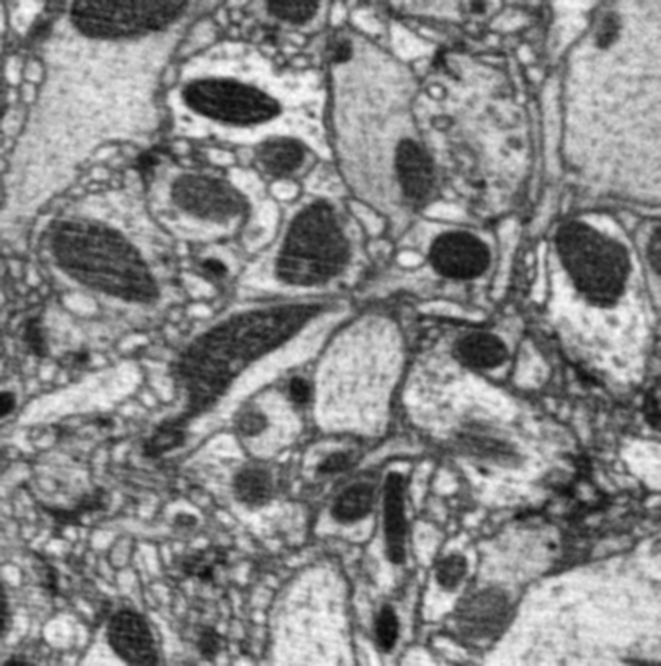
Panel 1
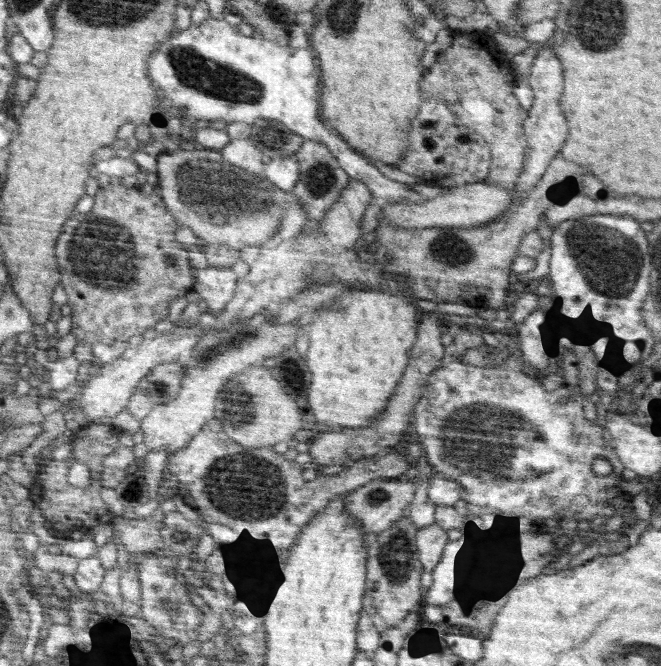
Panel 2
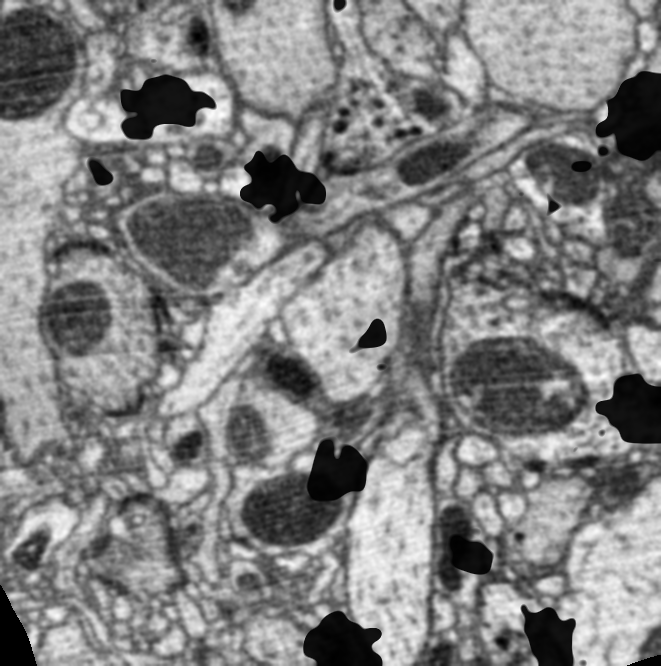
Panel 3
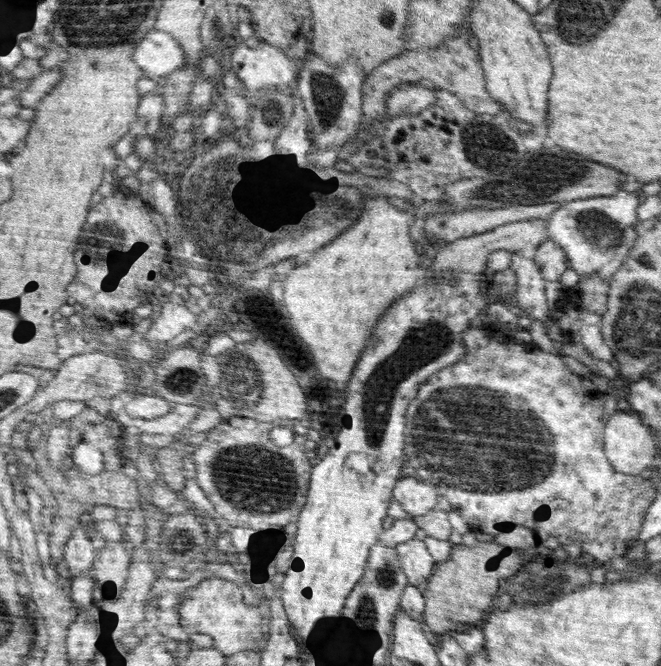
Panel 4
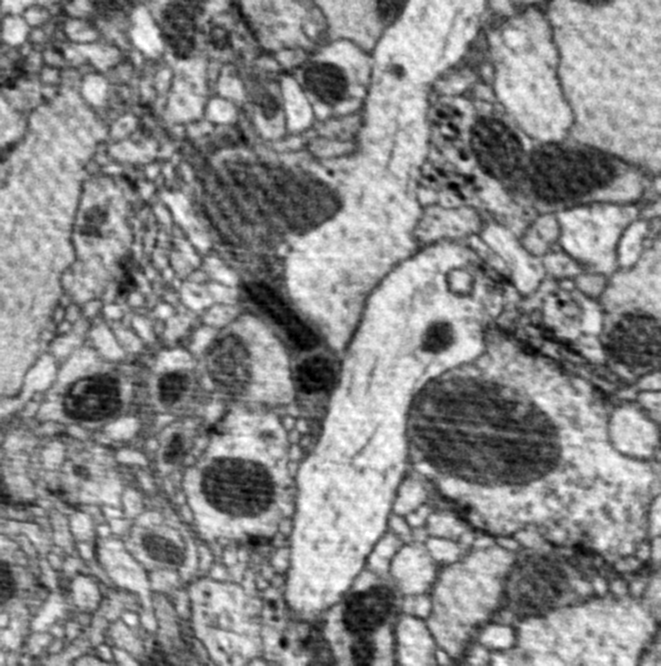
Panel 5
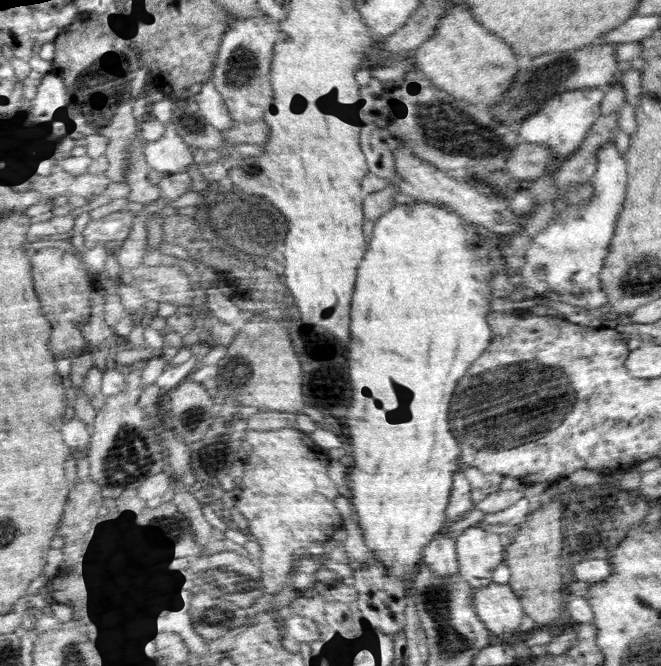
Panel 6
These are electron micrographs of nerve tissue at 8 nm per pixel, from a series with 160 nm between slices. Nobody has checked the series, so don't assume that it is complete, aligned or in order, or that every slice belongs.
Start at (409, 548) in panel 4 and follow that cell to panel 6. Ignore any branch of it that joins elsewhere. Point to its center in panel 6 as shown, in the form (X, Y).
(480, 552)

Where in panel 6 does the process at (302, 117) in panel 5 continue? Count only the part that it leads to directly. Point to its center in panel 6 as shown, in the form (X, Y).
(210, 103)

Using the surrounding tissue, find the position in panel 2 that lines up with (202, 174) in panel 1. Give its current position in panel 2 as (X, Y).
(199, 163)

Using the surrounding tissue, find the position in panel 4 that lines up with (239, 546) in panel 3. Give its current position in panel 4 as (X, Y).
(193, 493)

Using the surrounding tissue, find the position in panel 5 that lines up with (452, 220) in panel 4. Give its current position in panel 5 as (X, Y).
(459, 221)

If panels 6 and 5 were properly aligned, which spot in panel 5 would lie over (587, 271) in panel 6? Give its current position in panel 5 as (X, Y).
(582, 326)

